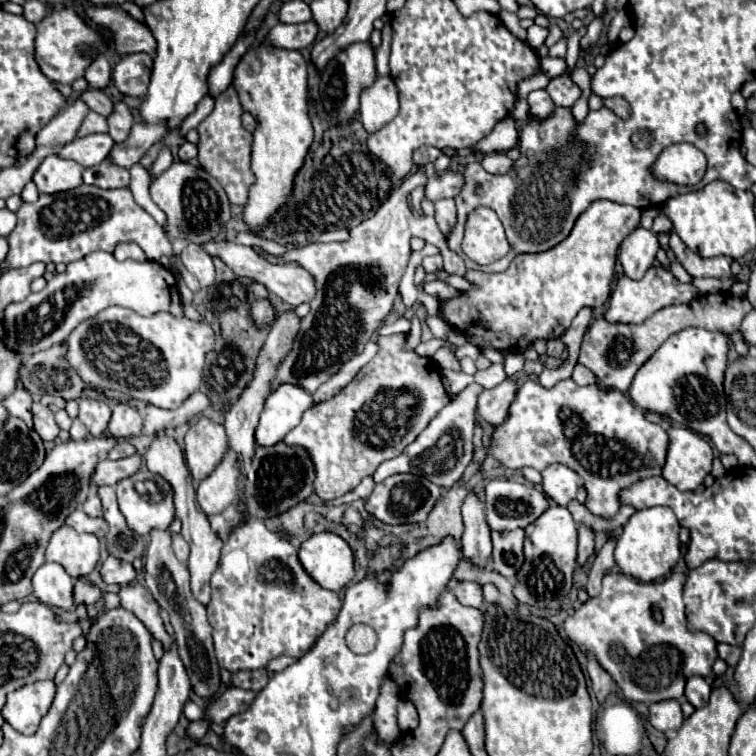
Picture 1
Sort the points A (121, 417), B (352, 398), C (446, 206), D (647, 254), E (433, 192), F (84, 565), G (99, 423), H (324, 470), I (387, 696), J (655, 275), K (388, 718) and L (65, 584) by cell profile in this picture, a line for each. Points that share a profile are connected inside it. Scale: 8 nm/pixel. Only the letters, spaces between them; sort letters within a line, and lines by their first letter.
A
B H
C
D
E
F
G
I K
J
L

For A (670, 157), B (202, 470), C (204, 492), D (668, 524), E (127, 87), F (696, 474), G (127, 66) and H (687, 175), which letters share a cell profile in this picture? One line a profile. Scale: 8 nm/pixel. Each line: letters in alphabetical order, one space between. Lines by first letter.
A H
B
C
D
E G
F

